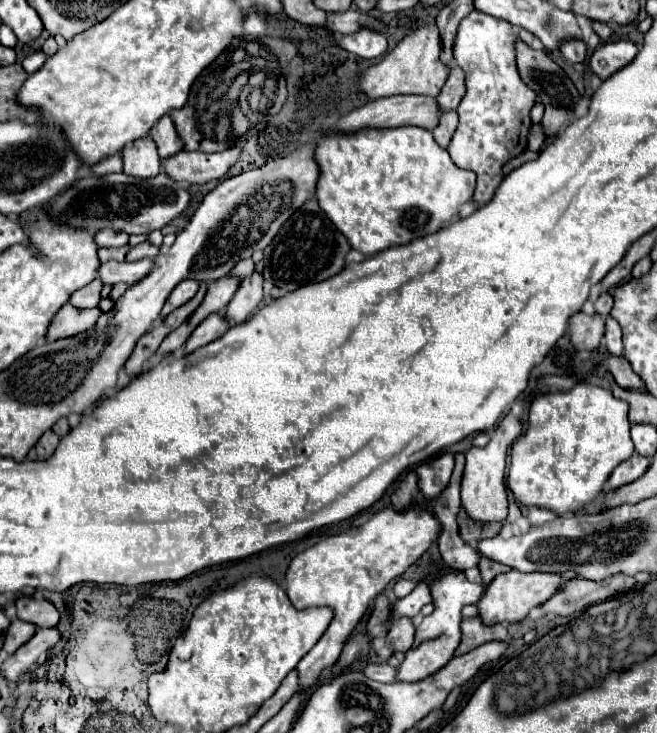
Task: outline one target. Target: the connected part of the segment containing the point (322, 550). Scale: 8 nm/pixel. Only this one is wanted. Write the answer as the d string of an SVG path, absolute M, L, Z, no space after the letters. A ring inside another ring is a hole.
M382 509L374 513L372 519L362 527L326 537L292 559L286 571L286 595L292 605L296 609L330 607L334 611L334 617L322 639L298 663L300 689L314 685L318 673L338 659L346 637L358 625L370 601L382 593L392 579L400 577L438 535L440 523L426 509Z

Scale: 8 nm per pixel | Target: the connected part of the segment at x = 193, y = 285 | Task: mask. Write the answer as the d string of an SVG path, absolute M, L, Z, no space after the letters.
M186 279L186 281L178 283L176 289L170 293L170 297L168 297L164 309L162 309L162 317L166 317L166 315L172 313L174 309L178 309L178 307L184 305L186 301L190 301L190 299L196 295L196 291L198 291L198 283L192 281L192 279Z

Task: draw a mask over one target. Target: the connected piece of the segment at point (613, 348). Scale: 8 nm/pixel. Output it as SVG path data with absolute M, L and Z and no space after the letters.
M608 317L606 319L606 335L604 335L604 341L606 341L606 347L612 355L622 355L624 351L624 345L622 345L622 329L620 325Z

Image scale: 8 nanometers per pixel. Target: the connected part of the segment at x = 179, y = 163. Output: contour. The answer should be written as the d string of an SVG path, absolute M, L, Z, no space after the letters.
M244 143L234 145L234 149L226 149L222 153L180 151L164 161L164 169L176 183L208 183L228 173L228 169L238 161L242 147Z

